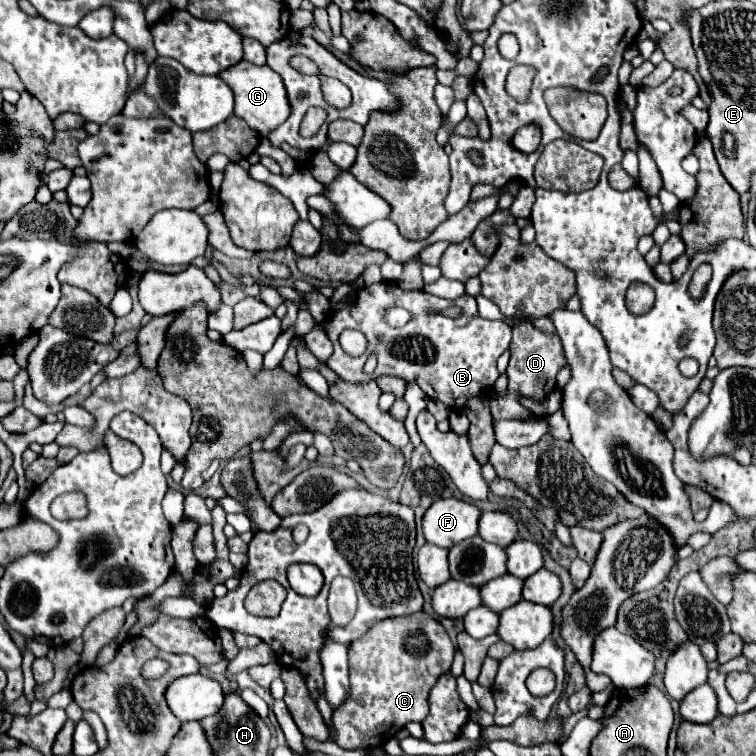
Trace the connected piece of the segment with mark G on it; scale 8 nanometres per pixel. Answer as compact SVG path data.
M238 62L236 66L224 70L220 74L220 78L232 88L234 92L234 114L242 120L246 120L246 124L256 130L260 136L268 136L276 126L280 126L288 116L290 116L290 102L288 102L288 94L284 90L284 82L282 78L270 68L270 66L256 66L252 62Z

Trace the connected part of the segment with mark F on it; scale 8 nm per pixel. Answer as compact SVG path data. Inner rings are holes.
M444 498L444 502L434 502L424 514L424 536L436 546L452 548L478 534L480 516L482 512L472 502Z

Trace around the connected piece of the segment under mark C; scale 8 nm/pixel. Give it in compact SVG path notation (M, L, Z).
M426 612L376 622L376 626L368 630L368 634L362 634L348 646L350 696L332 712L332 728L328 730L330 740L334 740L344 750L376 748L392 738L398 730L402 730L408 722L422 722L428 716L428 692L432 690L440 674L444 674L444 670L450 670L454 652L456 650L444 626Z

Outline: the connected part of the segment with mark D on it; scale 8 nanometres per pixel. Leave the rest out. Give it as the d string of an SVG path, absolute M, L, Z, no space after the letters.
M522 318L522 324L512 328L510 342L510 364L508 364L508 394L490 400L490 410L494 420L512 420L512 418L530 418L532 414L520 406L520 396L544 398L548 392L556 388L556 374L566 366L564 350L560 346L560 338L556 334L542 334L532 326L530 318Z

